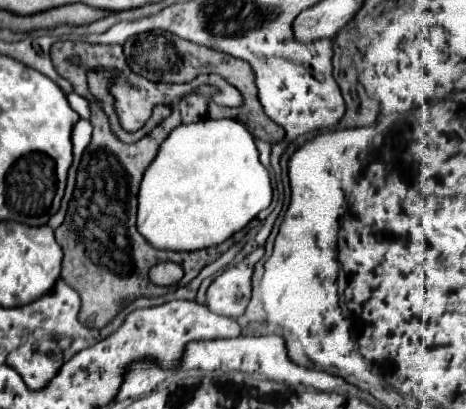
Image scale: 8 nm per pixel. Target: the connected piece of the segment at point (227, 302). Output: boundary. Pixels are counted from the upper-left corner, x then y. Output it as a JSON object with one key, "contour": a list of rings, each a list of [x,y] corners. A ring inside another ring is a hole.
{"contour":[[[256,248],[242,262],[226,268],[208,288],[206,304],[214,314],[238,318],[244,314],[250,292],[252,292],[252,272],[254,264],[264,256],[264,248]]]}

